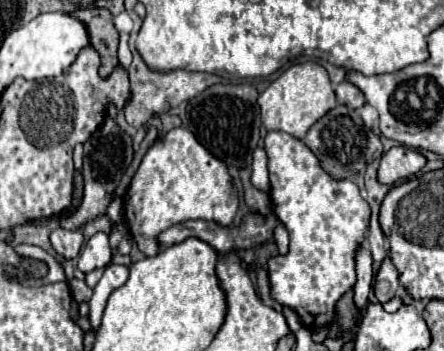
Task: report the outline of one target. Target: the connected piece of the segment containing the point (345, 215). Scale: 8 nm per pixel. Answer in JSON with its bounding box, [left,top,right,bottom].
[265,133,371,331]

